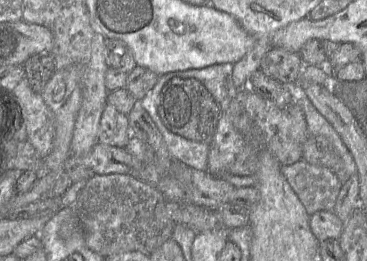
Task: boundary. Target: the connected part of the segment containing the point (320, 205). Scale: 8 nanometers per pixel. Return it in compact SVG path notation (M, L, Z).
M302 159L291 165L283 165L281 172L309 216L334 209L342 183L329 168Z

